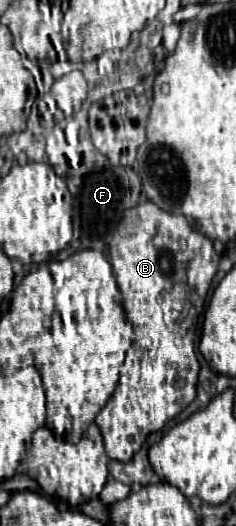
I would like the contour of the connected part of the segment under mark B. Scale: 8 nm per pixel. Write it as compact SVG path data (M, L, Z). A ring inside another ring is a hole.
M142 201L124 211L108 253L124 299L126 319L132 323L132 345L114 397L98 413L96 425L102 431L108 457L126 463L148 435L162 430L166 421L176 417L196 397L200 363L194 351L194 331L198 315L190 301L190 287L198 287L198 305L204 305L202 295L206 297L210 289L220 257L212 241L198 233L182 215L170 215L152 201ZM184 319L192 321L190 329L184 329Z

